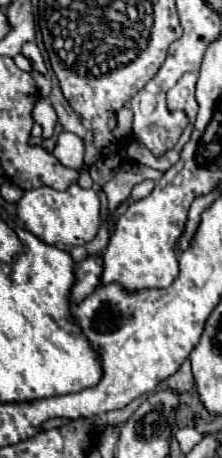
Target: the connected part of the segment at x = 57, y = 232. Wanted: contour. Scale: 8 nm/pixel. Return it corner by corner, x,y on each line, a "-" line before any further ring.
72,183
66,191
38,187
26,191
18,201
18,217
24,221
24,227
44,243
84,245
92,241
100,229
100,197
94,189
82,189
78,183

